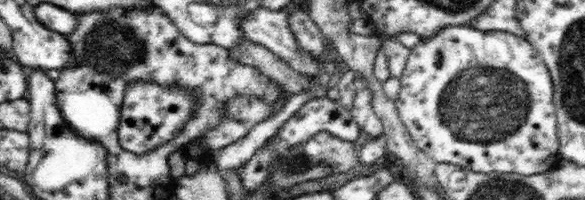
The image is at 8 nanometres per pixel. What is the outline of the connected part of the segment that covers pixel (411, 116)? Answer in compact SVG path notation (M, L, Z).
M469 25L467 26L444 26L434 35L422 39L412 49L407 57L405 72L400 79L401 88L396 100L397 112L401 121L409 131L415 146L428 154L437 164L447 163L459 165L472 171L489 173L517 173L523 176L541 174L553 167L560 161L559 137L557 134L556 108L553 102L553 80L550 78L546 64L541 60L539 53L525 38L518 37L505 31L482 31Z

